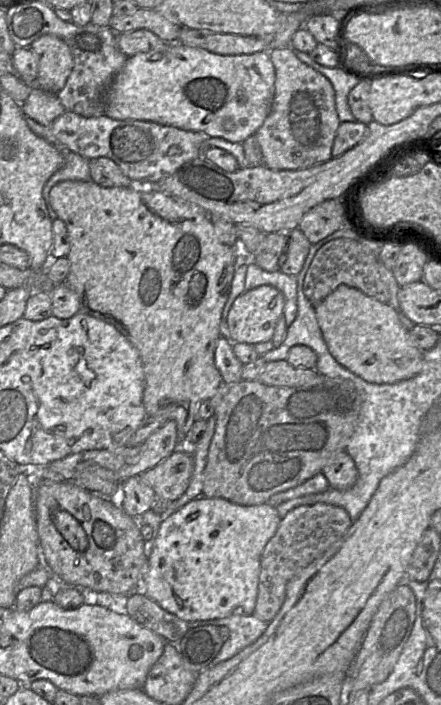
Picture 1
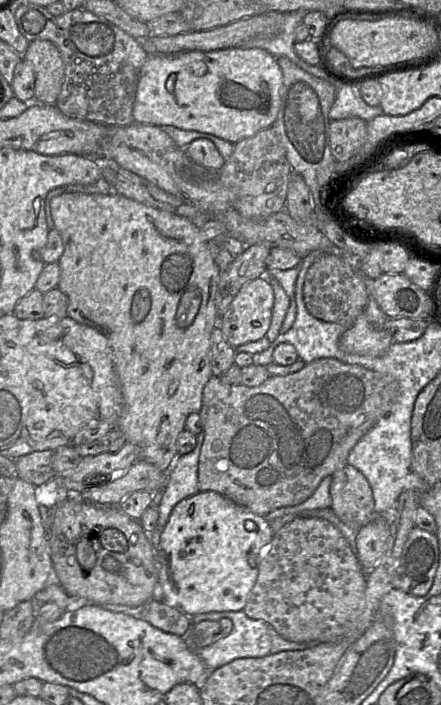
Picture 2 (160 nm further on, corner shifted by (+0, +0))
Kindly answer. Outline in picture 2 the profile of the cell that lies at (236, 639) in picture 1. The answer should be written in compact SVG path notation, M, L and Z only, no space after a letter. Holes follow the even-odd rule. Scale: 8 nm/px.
M243 610L208 612L195 614L191 617L193 621L215 620L228 618L232 621L233 628L228 636L218 640L210 646L195 649L194 653L204 662L209 670L216 670L239 658L261 658L271 654L271 637L269 633L270 625L264 620L254 620L249 618Z

